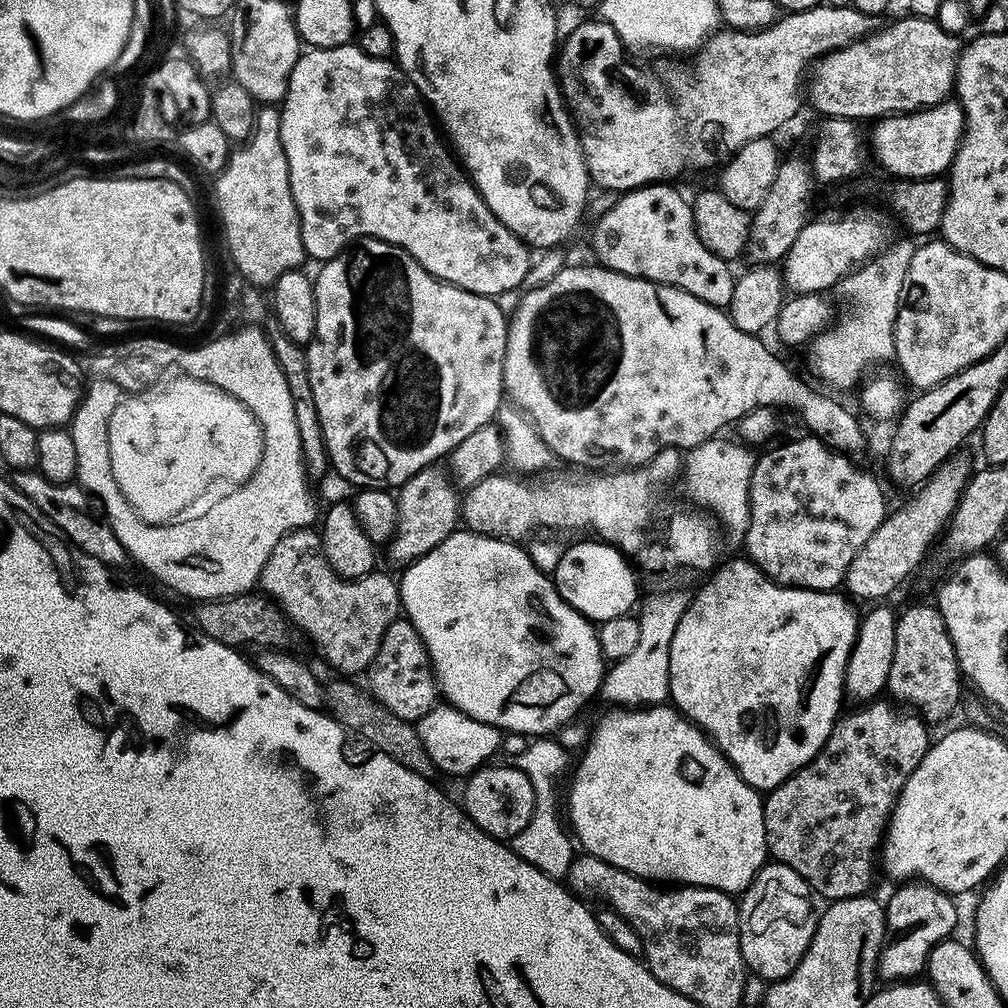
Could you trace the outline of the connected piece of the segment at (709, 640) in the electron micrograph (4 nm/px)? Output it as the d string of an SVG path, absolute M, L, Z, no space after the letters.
M747 558L726 560L705 579L709 580L697 590L696 596L694 592L688 601L688 609L678 622L678 630L674 630L674 638L670 642L668 695L676 711L682 716L687 716L701 732L710 737L712 743L720 749L722 755L728 759L728 763L750 787L757 790L771 790L781 784L792 772L808 764L820 752L825 738L832 732L832 727L842 710L840 699L843 701L846 696L844 671L856 641L856 631L860 629L861 617L858 612L856 616L856 608L852 605L855 603L839 591L815 592L809 588L786 588L783 584L774 583L769 576L764 575L761 568Z

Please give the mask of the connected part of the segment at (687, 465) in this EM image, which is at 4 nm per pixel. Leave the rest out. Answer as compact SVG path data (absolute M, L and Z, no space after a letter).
M724 438L707 440L704 444L698 445L697 448L691 449L687 453L682 464L682 484L684 480L684 488L688 491L689 498L694 503L701 504L705 508L701 508L705 513L711 514L717 521L720 519L724 523L725 530L736 539L736 542L740 542L743 541L744 532L750 522L750 482L752 481L752 471L756 466L757 457L752 456L753 449L743 443L733 442L734 444L731 444L728 440L720 439Z

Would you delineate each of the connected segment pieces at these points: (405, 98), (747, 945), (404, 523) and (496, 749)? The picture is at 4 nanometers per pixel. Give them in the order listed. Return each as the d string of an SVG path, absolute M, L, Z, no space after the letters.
M355 43L333 48L309 47L301 51L291 78L288 80L288 92L279 105L278 115L280 117L280 137L282 146L286 150L286 162L290 170L290 190L294 194L294 206L298 210L300 219L302 246L311 259L313 256L316 262L333 260L353 242L366 236L372 236L375 240L385 240L406 250L430 275L437 276L439 280L445 280L446 283L458 286L462 290L470 290L479 296L500 298L503 292L514 291L527 278L528 271L532 268L532 260L528 257L529 245L525 244L519 236L515 236L493 214L490 206L486 206L471 176L464 171L457 157L450 151L429 105L420 95L418 86L414 86L414 82L404 73L399 63L391 59L374 58L363 52Z
M768 862L757 872L738 900L740 945L749 973L757 972L764 982L775 982L786 978L796 969L816 929L817 917L814 912L812 916L808 896L808 883L794 874L790 866Z
M440 466L418 470L418 474L414 474L414 478L410 478L398 490L396 505L397 533L387 545L386 551L389 558L400 564L399 566L407 566L413 560L422 558L422 554L434 550L434 546L438 546L457 531L462 520L462 500L458 495L457 485L451 475Z
M437 703L435 708L431 708L429 712L415 725L415 730L422 746L426 748L426 754L432 759L433 769L449 772L452 776L467 777L476 771L477 768L487 765L492 755L500 752L501 729L490 726L486 722L478 722L474 718L470 718L462 710L453 708L447 703Z

